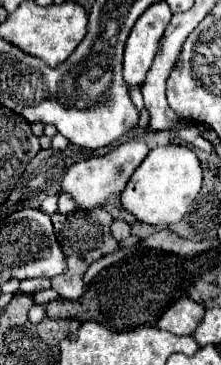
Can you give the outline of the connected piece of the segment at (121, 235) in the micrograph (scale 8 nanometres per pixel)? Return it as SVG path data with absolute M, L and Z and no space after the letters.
M114 220L112 226L110 226L110 230L112 230L112 236L120 242L120 240L124 240L124 238L130 236L130 230L132 230L132 228L130 228L124 220Z

